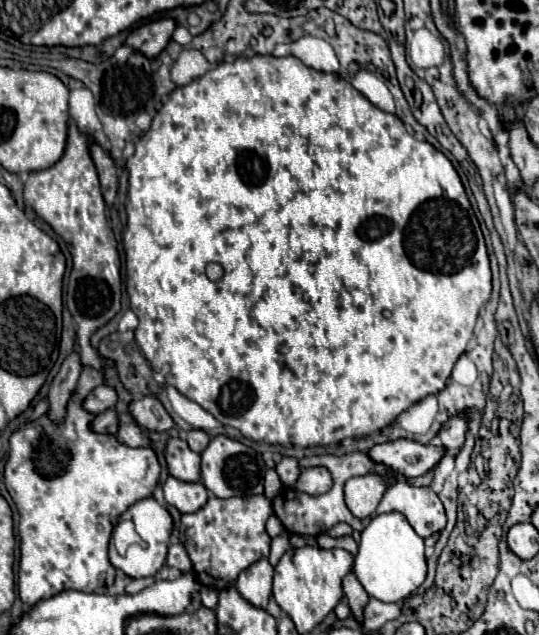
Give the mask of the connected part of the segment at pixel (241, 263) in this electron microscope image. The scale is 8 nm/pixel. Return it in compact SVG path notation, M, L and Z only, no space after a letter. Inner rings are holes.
M254 55L250 59L246 57L236 57L236 61L226 63L222 61L218 67L208 71L206 75L194 79L186 87L176 87L168 101L162 105L162 109L156 113L152 127L140 137L136 143L136 153L126 161L126 171L128 171L128 189L126 193L126 229L124 229L124 251L126 251L126 291L130 297L130 307L138 315L140 323L136 327L136 341L144 353L144 357L150 361L152 369L158 373L164 373L166 385L176 387L182 395L188 399L196 401L200 407L210 411L222 425L230 425L242 431L244 437L252 441L264 441L272 445L302 445L302 447L314 447L314 445L336 445L346 437L364 437L376 431L382 431L388 427L404 409L408 409L412 403L424 399L426 395L434 395L446 387L446 381L452 373L454 361L466 351L468 341L472 339L474 323L478 319L480 309L490 297L492 289L492 275L490 275L490 263L488 263L488 253L484 245L484 237L478 225L478 219L470 207L470 201L466 197L466 191L462 187L462 181L452 167L452 163L446 159L444 153L434 149L426 141L414 139L404 123L392 115L384 113L378 107L374 107L360 91L356 91L350 81L342 79L336 73L322 73L316 69L306 67L302 61L296 57L272 57L272 55ZM208 263L220 263L224 267L224 277L220 281L210 281L206 277L206 265ZM384 311L390 311L390 317L384 315Z

